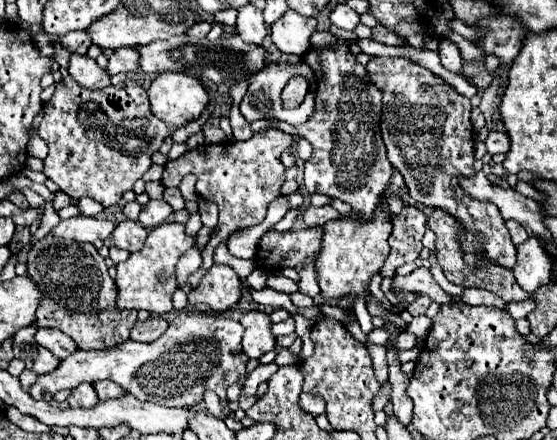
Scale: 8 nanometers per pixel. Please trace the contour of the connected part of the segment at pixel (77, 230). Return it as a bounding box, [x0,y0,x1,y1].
[51,217,117,243]

